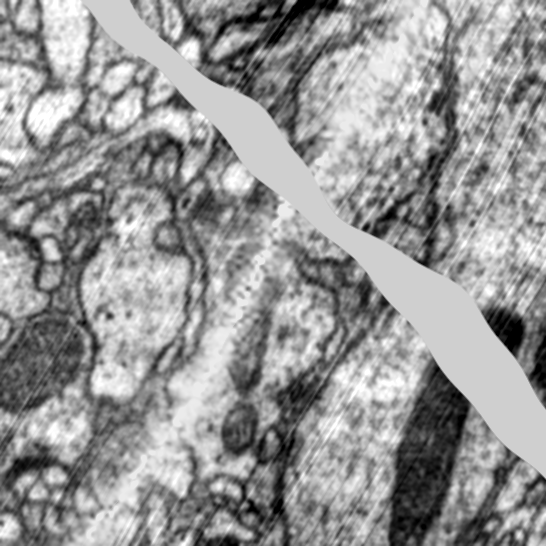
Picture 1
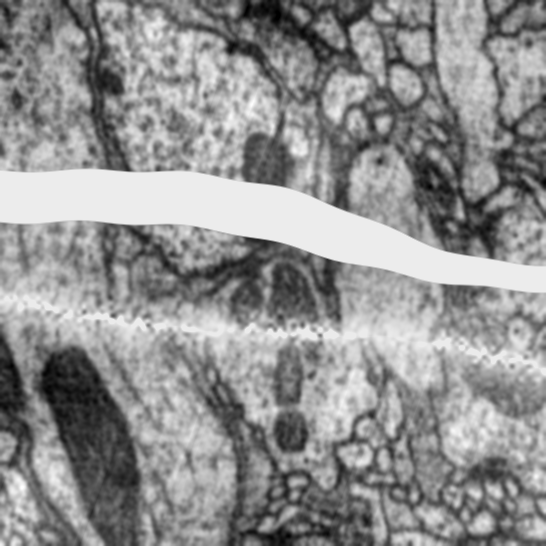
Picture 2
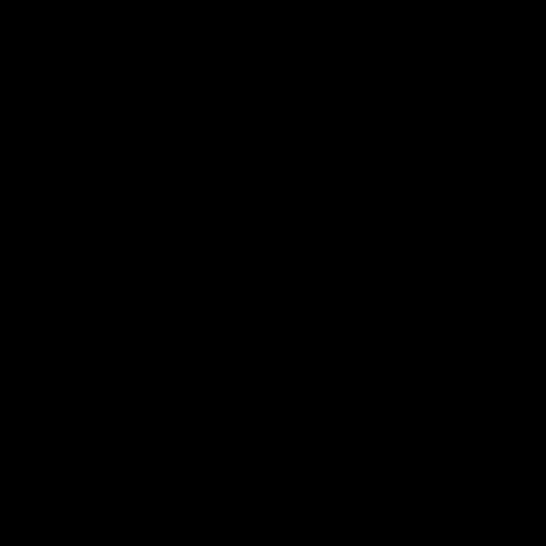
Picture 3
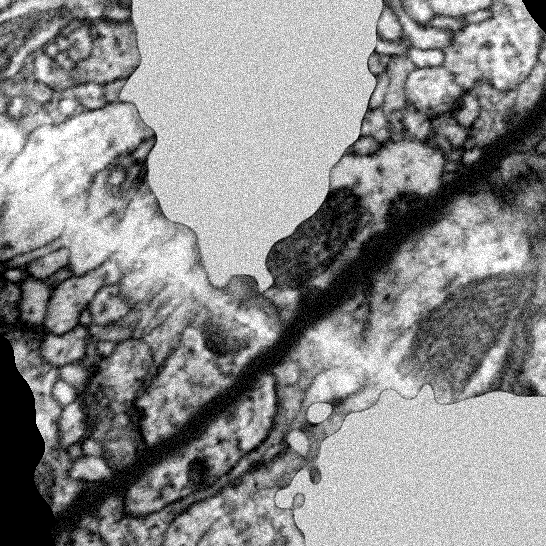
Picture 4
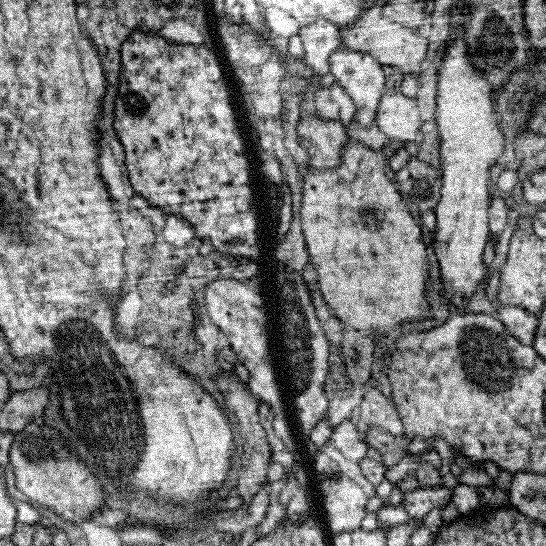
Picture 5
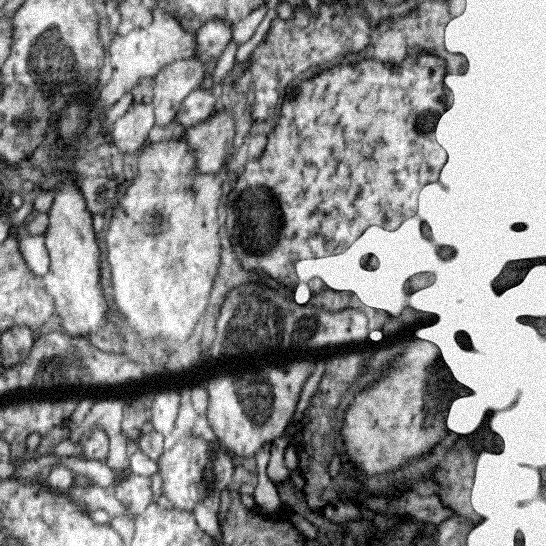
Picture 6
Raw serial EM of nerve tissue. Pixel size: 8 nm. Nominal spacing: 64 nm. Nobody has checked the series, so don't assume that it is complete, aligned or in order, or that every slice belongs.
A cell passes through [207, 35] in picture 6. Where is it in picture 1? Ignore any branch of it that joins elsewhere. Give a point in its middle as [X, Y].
[240, 36]

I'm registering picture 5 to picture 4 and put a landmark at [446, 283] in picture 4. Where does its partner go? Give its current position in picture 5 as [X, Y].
[158, 425]

